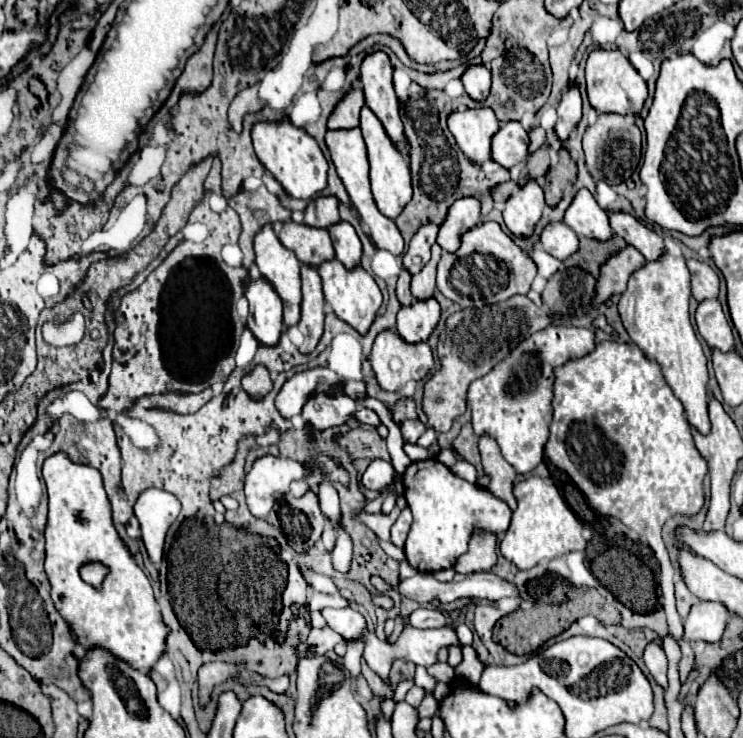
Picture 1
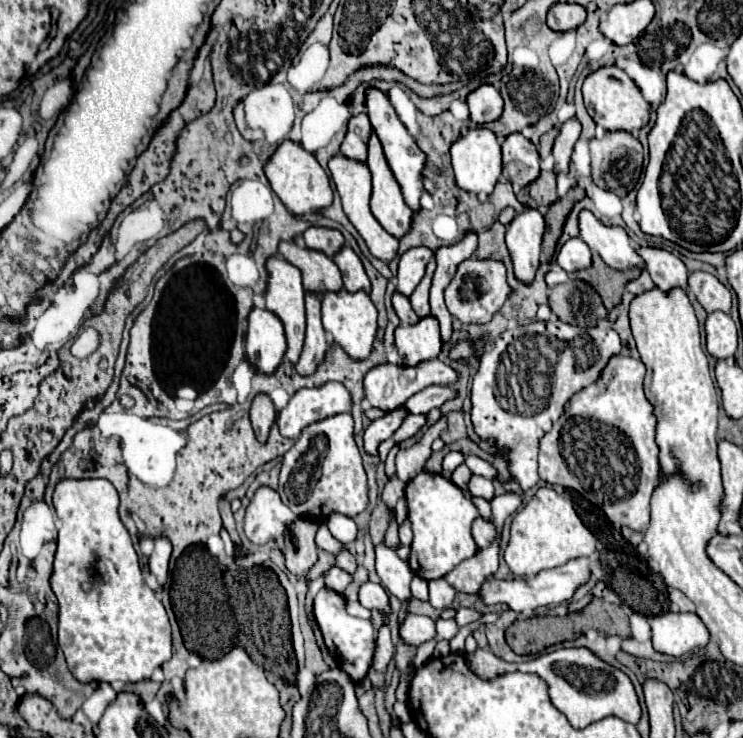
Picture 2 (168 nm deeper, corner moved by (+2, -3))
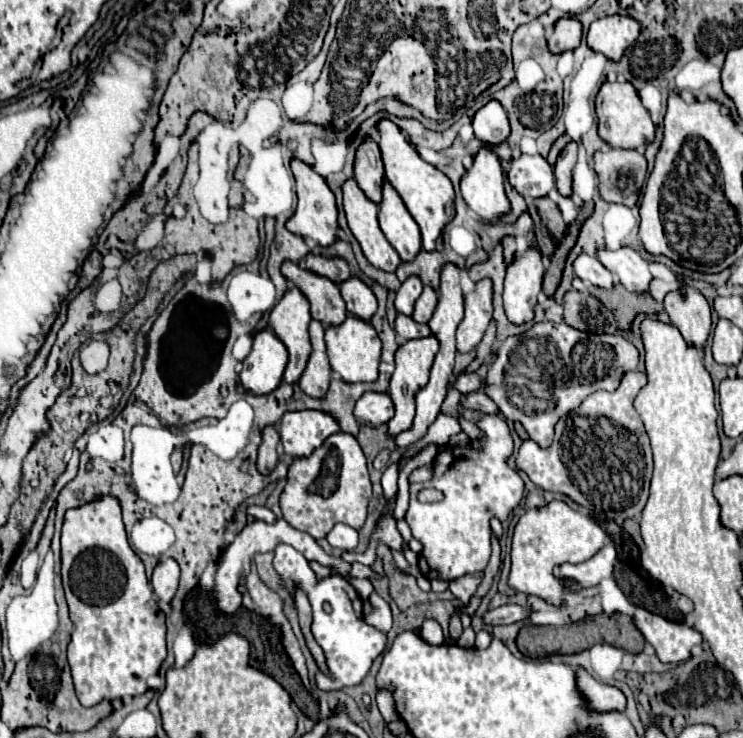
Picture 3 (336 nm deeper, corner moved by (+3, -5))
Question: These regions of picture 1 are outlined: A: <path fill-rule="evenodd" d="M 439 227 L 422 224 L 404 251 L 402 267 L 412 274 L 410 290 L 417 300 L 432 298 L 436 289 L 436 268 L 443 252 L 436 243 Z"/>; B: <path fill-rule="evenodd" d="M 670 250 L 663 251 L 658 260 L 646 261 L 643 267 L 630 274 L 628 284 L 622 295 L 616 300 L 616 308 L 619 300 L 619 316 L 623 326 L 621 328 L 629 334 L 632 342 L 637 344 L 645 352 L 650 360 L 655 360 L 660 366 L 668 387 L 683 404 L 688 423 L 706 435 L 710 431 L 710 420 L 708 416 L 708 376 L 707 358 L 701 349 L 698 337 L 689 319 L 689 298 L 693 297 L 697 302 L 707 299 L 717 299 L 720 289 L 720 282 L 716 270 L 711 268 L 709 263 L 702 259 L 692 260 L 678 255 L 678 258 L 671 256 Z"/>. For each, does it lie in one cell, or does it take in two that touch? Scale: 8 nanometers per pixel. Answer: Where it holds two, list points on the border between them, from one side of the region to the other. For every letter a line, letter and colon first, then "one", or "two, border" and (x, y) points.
A: two, border (435, 243), (430, 248), (431, 254), (429, 259), (412, 275)
B: two, border (687, 258), (685, 262), (689, 271), (689, 287), (692, 296)

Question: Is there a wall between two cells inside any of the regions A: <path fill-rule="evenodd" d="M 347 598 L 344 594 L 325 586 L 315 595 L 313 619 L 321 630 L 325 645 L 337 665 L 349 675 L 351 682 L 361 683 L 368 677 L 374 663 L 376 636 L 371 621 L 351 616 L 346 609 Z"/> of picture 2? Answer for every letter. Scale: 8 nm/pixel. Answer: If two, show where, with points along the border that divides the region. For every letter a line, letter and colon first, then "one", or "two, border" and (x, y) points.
A: one

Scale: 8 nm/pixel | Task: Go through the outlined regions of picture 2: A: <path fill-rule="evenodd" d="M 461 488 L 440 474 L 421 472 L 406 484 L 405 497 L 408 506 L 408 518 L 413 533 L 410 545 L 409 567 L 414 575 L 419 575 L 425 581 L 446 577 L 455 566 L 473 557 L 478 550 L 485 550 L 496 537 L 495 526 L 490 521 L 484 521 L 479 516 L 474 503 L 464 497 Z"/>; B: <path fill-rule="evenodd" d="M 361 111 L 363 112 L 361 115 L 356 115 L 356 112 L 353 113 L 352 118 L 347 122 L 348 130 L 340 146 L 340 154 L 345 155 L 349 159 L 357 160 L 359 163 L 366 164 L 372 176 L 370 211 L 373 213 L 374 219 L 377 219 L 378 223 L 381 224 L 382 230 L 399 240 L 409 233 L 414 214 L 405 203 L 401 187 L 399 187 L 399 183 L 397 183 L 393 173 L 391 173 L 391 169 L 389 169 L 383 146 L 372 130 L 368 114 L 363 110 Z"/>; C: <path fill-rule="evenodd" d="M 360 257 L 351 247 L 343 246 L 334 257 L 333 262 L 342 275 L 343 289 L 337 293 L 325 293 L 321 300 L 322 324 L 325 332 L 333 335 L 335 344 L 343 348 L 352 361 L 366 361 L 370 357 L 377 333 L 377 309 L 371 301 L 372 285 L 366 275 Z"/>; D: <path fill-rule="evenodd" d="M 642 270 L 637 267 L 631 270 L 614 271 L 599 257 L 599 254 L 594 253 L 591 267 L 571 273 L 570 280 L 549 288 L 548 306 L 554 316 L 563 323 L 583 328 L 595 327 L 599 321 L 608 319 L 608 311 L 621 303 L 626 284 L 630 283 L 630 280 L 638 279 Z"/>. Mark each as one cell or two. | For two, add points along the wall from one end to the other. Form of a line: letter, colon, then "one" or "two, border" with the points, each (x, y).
A: two, border (478, 515), (471, 524), (471, 534), (478, 549)
B: two, border (372, 131), (367, 144), (366, 163)
C: two, border (344, 287), (349, 292), (363, 290), (369, 294)
D: two, border (570, 280), (579, 279), (586, 282), (600, 296), (601, 302), (607, 311)

